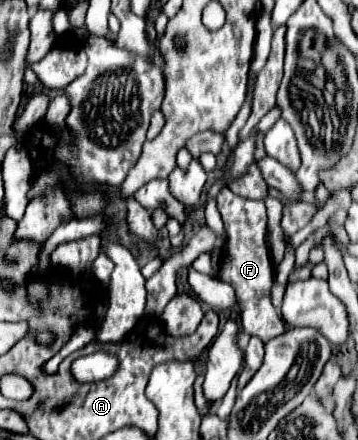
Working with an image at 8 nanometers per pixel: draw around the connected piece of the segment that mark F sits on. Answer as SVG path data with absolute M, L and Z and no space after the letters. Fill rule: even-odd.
M223 188L217 194L217 208L225 224L227 244L225 254L219 266L219 280L231 284L237 292L237 302L241 306L241 322L243 332L249 336L259 336L263 342L285 332L283 320L271 304L271 284L273 284L273 268L267 250L267 214L265 204L257 204L255 200L241 198L231 190Z

